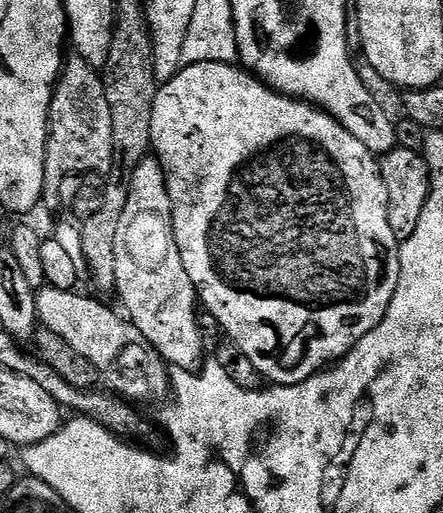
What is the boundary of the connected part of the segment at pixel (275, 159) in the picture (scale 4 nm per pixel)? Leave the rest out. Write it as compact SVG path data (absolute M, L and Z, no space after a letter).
M188 63L185 68L185 71L177 70L172 78L157 90L155 113L152 117L152 142L150 144L155 158L159 159L160 164L164 166L164 178L168 180L168 192L178 208L178 238L182 251L182 261L194 281L199 302L203 306L205 303L209 313L228 330L229 337L240 346L239 354L243 358L252 360L259 376L264 378L265 375L269 379L267 382L272 385L292 387L295 383L305 383L310 377L314 377L329 365L343 359L352 348L357 347L384 320L384 315L388 312L388 306L392 304L392 298L396 296L396 290L400 284L400 249L402 243L392 227L392 209L388 201L388 190L384 184L384 176L380 173L377 156L366 144L358 141L358 137L352 135L335 116L329 115L327 111L311 103L305 103L302 99L293 99L290 95L281 95L280 92L273 91L268 84L256 78L247 69L241 69L231 63Z

